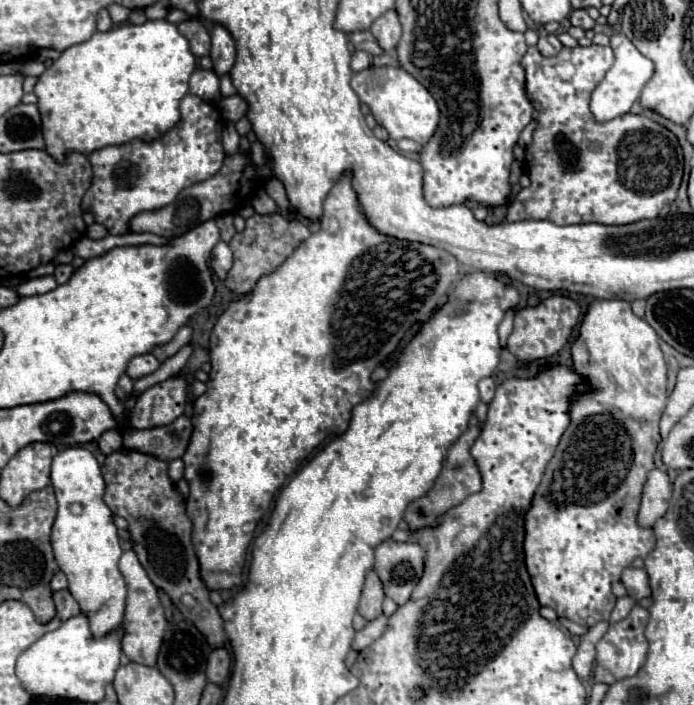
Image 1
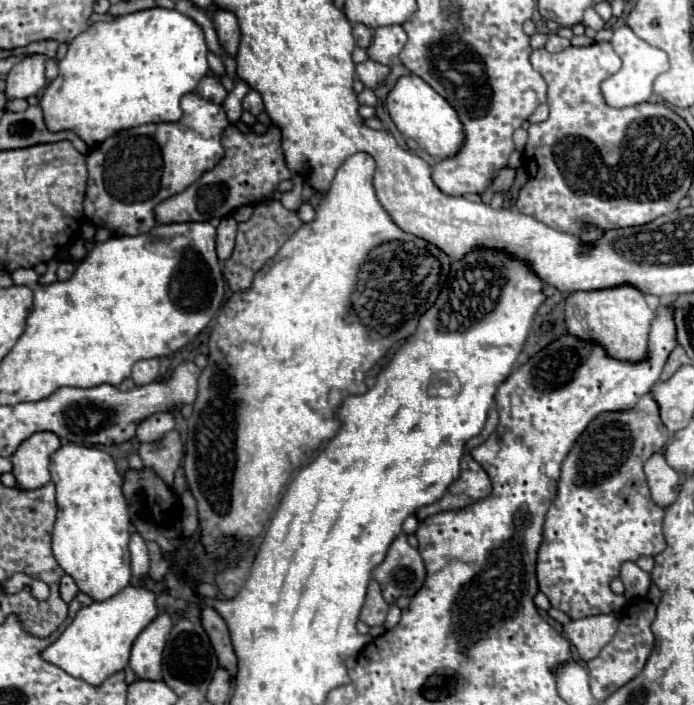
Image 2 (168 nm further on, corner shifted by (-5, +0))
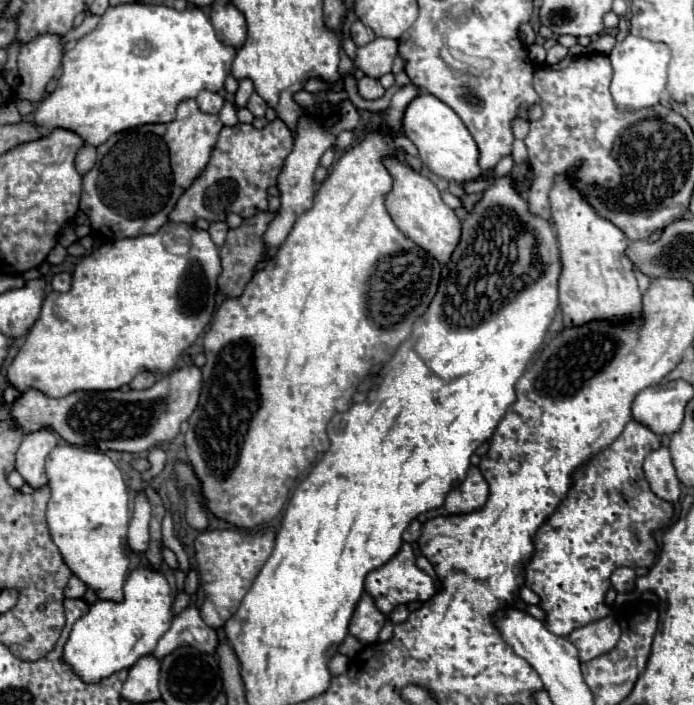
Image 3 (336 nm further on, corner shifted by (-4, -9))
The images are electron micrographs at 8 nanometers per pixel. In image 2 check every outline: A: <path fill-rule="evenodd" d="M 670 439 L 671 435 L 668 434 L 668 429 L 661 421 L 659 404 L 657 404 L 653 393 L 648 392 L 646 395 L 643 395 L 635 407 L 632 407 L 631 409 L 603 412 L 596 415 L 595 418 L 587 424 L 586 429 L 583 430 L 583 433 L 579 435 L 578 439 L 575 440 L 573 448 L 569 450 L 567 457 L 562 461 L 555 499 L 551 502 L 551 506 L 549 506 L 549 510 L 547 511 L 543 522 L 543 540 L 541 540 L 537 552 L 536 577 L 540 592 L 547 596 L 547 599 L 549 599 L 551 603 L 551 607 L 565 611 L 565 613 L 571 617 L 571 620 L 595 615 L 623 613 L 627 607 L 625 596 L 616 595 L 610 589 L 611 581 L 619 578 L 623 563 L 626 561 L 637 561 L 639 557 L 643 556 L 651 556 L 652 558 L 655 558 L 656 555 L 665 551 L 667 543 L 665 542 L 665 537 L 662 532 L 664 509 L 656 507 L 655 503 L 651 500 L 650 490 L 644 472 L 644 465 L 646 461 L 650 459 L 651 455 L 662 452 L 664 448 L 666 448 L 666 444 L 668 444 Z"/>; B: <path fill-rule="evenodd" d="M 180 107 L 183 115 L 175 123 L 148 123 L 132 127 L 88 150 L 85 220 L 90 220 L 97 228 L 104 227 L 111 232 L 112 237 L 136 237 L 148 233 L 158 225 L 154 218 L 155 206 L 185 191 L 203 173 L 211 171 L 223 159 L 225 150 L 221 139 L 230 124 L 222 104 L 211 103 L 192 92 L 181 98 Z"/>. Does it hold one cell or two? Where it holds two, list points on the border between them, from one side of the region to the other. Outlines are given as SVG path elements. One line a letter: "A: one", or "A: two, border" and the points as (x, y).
A: one
B: one

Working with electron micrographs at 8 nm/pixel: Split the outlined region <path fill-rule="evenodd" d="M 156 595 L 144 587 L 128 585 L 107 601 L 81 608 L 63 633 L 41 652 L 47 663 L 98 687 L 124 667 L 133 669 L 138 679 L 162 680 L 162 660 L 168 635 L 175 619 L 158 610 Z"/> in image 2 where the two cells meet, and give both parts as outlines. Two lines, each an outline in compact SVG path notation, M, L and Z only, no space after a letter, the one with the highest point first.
M133 584L128 585L111 597L107 601L93 602L87 607L81 608L75 618L67 628L64 629L63 633L59 635L51 645L47 646L41 652L41 657L47 663L52 663L57 667L63 669L65 673L81 679L89 685L98 687L105 679L108 679L114 673L118 671L124 672L124 667L128 666L129 656L133 642L135 638L153 621L158 612L158 606L156 601L156 595L144 587L133 587Z
M167 611L157 615L133 642L128 667L138 679L162 680L162 660L168 635L175 619Z

